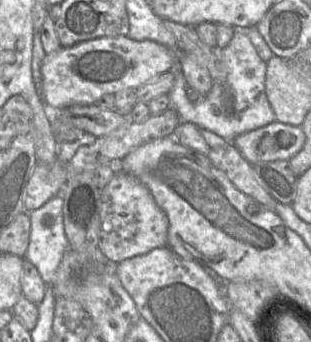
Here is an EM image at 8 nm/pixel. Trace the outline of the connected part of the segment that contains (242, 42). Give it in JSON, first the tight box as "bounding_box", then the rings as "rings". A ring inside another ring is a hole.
{"bounding_box":[167,27,276,142],"rings":[[[235,27],[235,32],[229,44],[224,48],[217,49],[217,59],[223,65],[223,79],[214,79],[210,91],[202,97],[200,102],[192,102],[186,93],[187,82],[180,69],[179,55],[170,70],[173,72],[174,83],[167,94],[170,98],[171,107],[180,118],[181,123],[191,122],[206,130],[212,131],[220,137],[232,142],[235,137],[245,132],[258,129],[276,121],[276,116],[268,101],[265,91],[265,79],[267,62],[263,61],[248,37],[249,27]]]}

